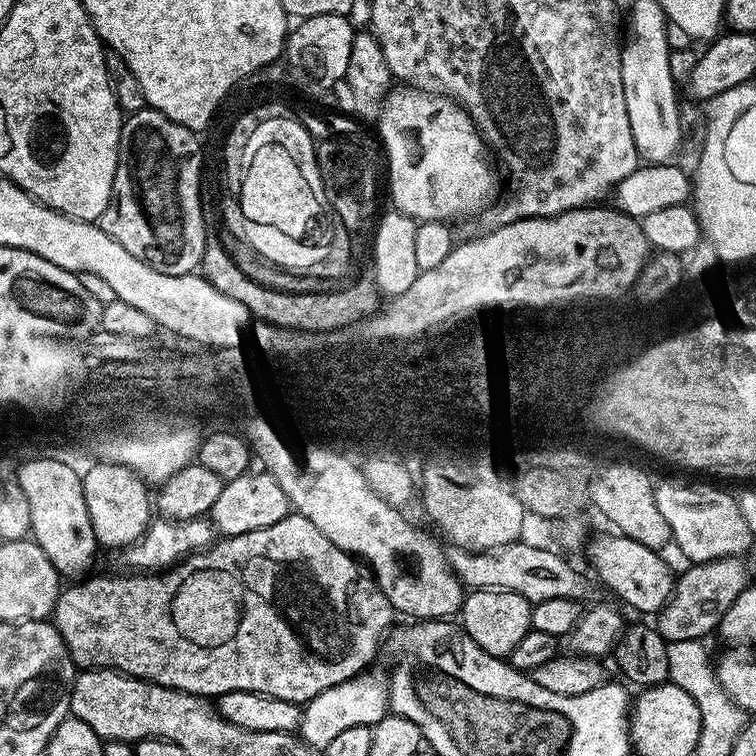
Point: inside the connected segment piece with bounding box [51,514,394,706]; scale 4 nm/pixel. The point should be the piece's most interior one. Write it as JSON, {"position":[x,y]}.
{"position":[316,621]}

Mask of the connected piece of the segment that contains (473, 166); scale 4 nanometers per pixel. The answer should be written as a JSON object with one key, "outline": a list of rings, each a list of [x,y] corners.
{"outline":[[[396,86],[383,97],[378,125],[384,139],[384,152],[388,155],[386,164],[386,192],[392,195],[391,207],[397,212],[422,220],[443,220],[453,222],[459,216],[483,213],[493,203],[492,191],[496,188],[496,176],[488,165],[490,152],[480,133],[477,132],[471,116],[455,100],[433,94],[411,86]]]}

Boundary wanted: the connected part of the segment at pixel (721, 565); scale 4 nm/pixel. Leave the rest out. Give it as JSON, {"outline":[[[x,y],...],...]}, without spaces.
{"outline":[[[727,556],[705,564],[692,564],[675,581],[672,597],[664,603],[658,613],[654,627],[667,641],[683,642],[686,639],[703,641],[720,627],[720,619],[734,606],[738,594],[742,594],[750,583],[747,559]]]}

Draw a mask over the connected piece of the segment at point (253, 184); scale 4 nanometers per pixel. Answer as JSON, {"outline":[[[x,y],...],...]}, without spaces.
{"outline":[[[258,148],[256,153],[249,155],[238,201],[241,214],[251,225],[270,222],[288,234],[300,234],[308,220],[320,212],[320,204],[314,200],[316,196],[312,196],[309,180],[300,176],[300,168],[296,168],[280,148]]]}

